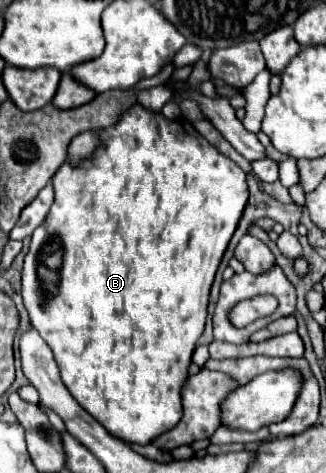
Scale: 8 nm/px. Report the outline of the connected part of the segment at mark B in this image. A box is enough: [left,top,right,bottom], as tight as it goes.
[22,104,248,444]

